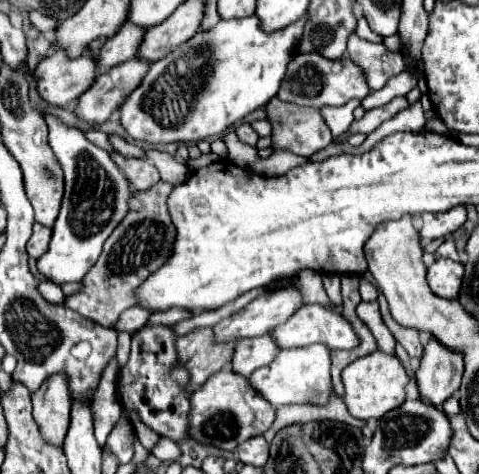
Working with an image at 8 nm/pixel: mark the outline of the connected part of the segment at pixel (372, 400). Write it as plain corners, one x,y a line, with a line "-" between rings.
375,351
371,355
365,355
353,363
349,363
341,373
343,385
345,385
345,405
349,413
355,419
379,419
387,411
399,407
405,401
405,385
409,383
409,377
401,365
401,361
395,355
387,355
383,351

